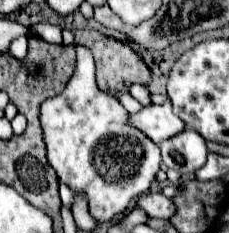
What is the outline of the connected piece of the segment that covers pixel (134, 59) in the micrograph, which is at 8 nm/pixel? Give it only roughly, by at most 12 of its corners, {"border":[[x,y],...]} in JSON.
{"border":[[74,31],[88,45],[100,91],[128,93],[152,81],[150,67],[126,43],[100,31]]}

